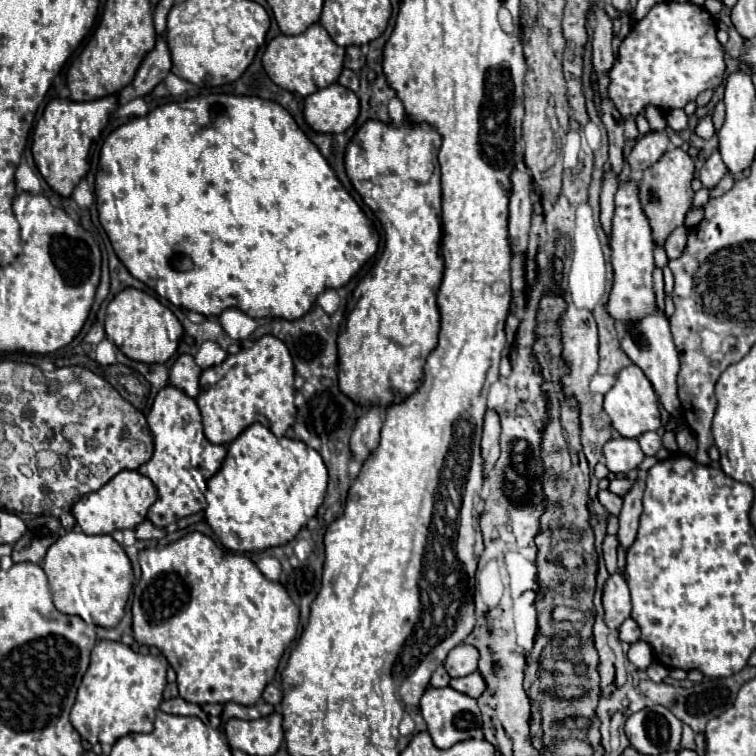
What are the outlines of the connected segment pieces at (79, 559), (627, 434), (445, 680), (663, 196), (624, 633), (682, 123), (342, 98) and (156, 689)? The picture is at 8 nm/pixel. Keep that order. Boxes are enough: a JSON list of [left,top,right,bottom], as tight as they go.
[[42,530,134,628],[604,364,660,438],[430,666,450,688],[638,148,694,246],[620,618,640,644],[666,110,688,132],[304,84,358,134],[70,640,168,744]]

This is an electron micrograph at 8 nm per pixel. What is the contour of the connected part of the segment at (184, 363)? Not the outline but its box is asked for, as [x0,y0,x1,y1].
[170,354,202,398]

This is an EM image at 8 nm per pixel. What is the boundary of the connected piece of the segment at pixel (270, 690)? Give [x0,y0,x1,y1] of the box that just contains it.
[262,684,282,706]

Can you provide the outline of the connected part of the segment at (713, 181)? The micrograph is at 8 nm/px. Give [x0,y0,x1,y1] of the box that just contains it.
[700,152,726,190]

